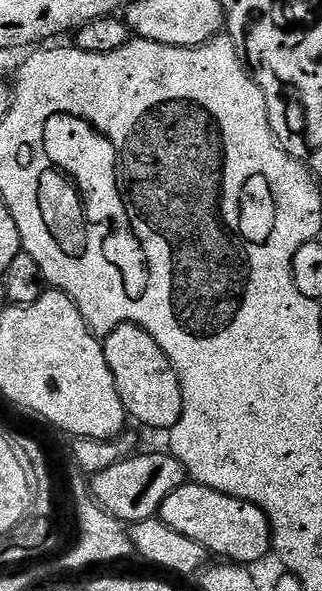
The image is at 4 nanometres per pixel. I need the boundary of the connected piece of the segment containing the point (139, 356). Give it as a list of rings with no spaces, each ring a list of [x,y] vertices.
[[[127,322],[103,339],[106,364],[114,376],[125,411],[152,430],[171,431],[184,411],[180,378],[162,348],[140,326]]]

